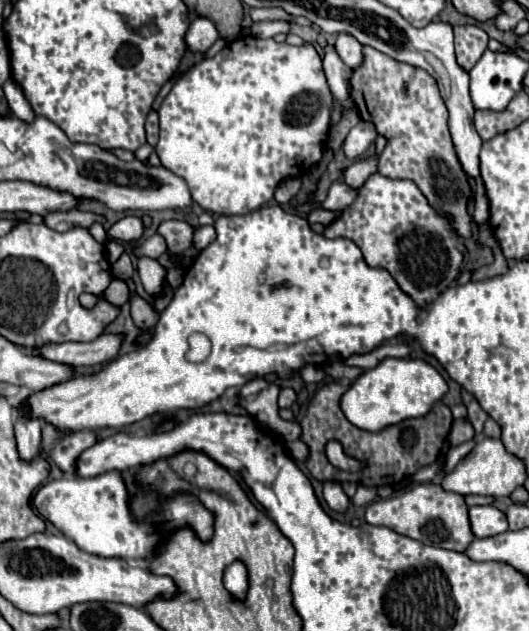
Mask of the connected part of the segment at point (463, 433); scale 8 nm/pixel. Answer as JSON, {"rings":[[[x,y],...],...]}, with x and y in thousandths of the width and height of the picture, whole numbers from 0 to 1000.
{"rings":[[[866,664],[866,667],[858,667],[847,696],[854,699],[854,705],[870,705],[877,699],[892,699],[896,696],[896,680],[881,664]]]}

